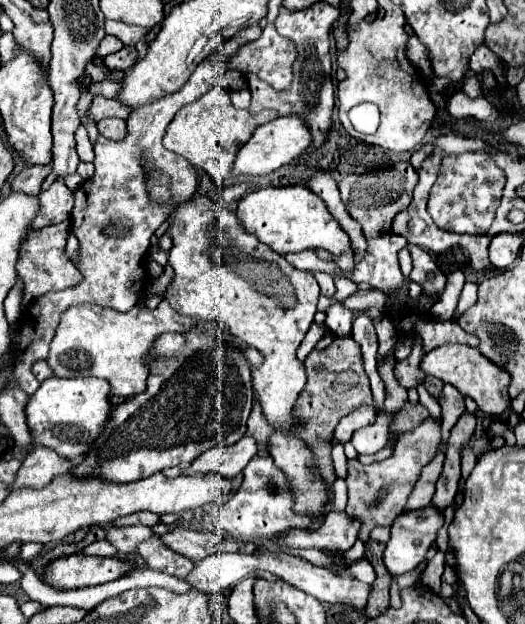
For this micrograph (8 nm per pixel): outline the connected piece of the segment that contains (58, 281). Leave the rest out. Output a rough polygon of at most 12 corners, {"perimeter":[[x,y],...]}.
{"perimeter":[[70,221],[32,231],[16,263],[22,313],[82,281],[66,255]]}

